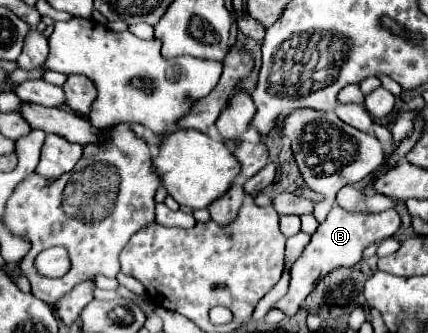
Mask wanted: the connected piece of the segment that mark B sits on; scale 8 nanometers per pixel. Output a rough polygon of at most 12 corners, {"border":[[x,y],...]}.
{"border":[[333,205],[275,303],[295,315],[317,279],[393,237],[397,211]]}

